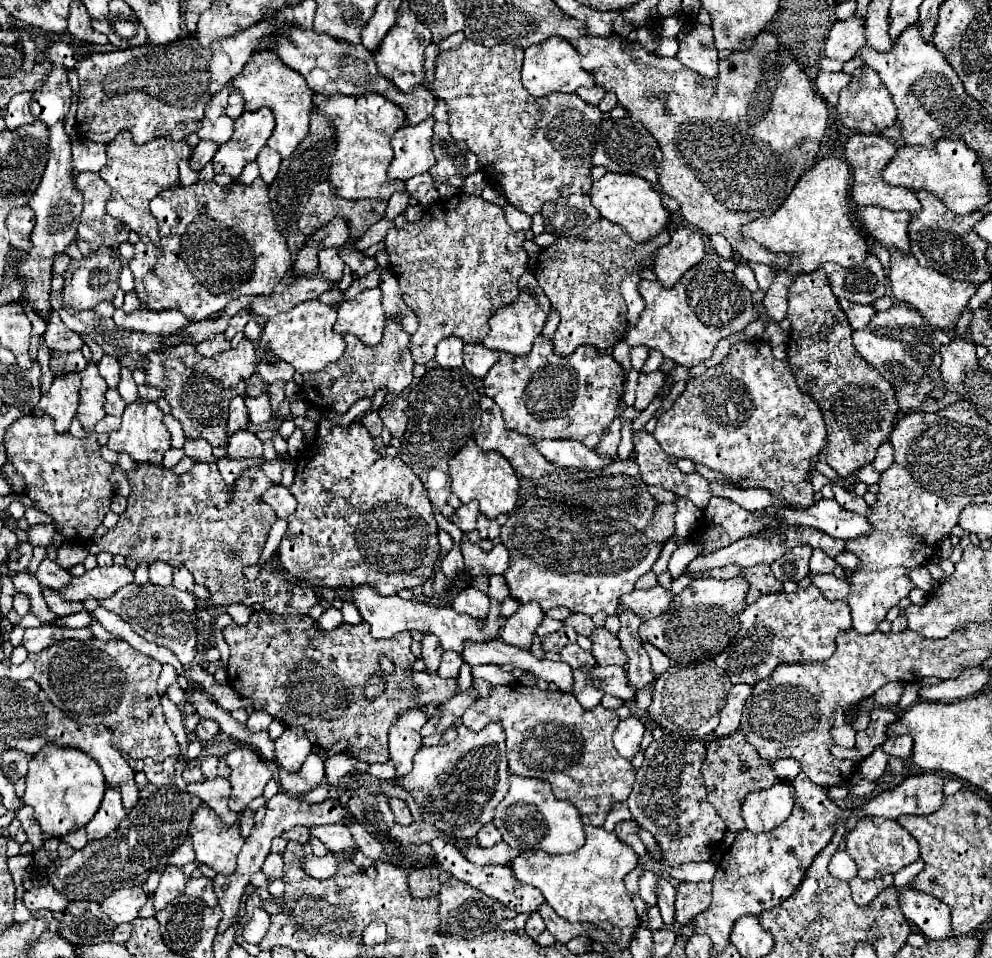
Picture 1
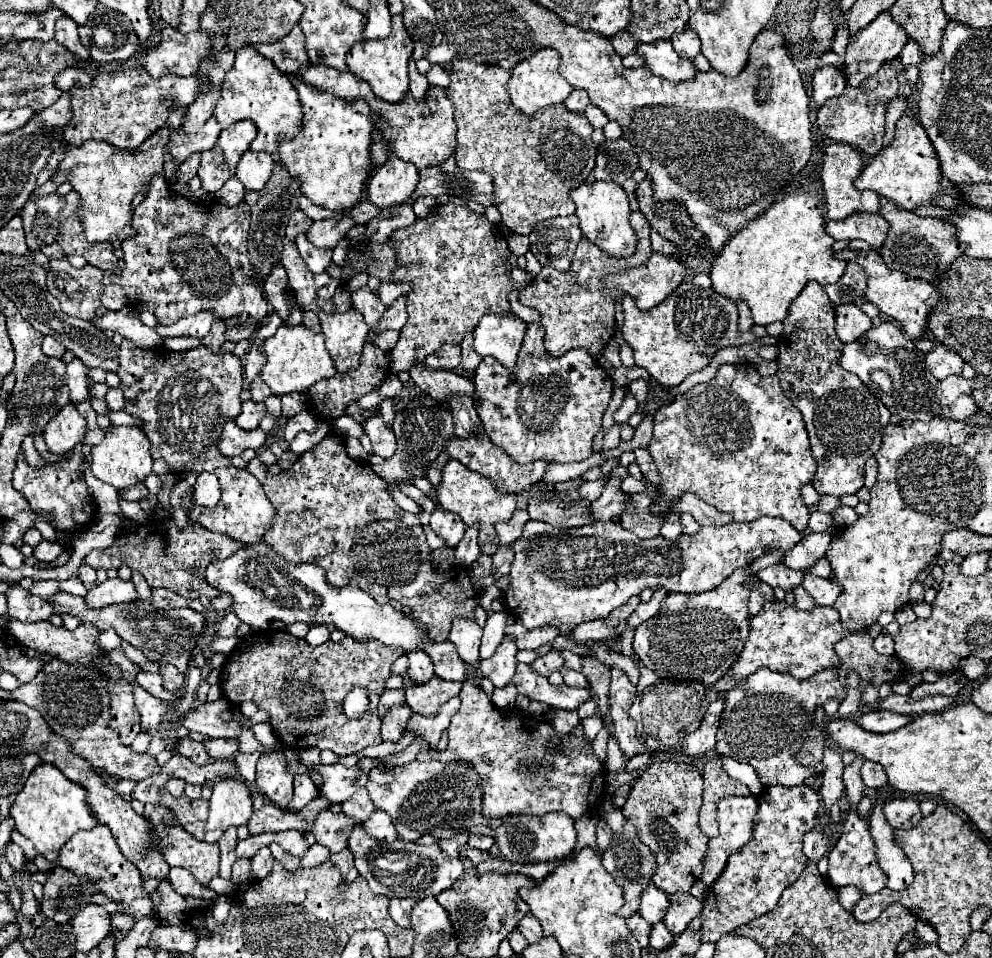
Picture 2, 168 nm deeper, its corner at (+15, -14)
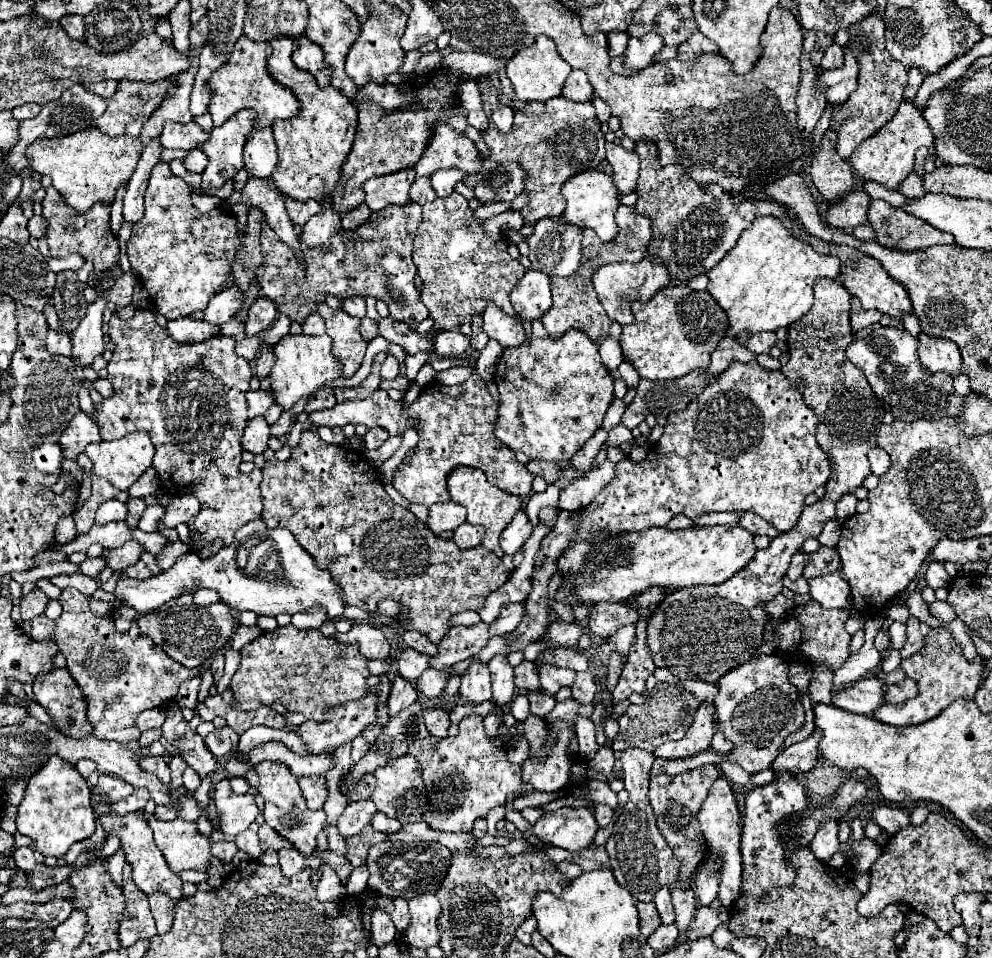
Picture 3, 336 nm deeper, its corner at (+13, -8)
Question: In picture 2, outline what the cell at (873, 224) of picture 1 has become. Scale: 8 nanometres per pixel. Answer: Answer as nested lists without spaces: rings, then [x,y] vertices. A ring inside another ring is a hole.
[[[853,213],[843,221],[827,221],[825,229],[833,239],[861,239],[877,251],[887,237],[889,223],[877,213]]]

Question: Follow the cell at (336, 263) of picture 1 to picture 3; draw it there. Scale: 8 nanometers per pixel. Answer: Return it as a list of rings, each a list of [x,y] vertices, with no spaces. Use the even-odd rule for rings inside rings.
[[[331,201],[327,203],[321,203],[321,211],[317,215],[313,215],[305,227],[303,227],[303,243],[309,245],[311,249],[317,249],[317,247],[323,247],[329,243],[329,239],[339,233],[341,225],[339,225],[339,215],[335,215],[333,211],[333,205]]]

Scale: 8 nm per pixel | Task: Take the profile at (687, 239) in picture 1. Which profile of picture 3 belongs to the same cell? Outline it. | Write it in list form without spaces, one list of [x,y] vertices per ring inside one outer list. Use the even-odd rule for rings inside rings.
[[[649,255],[639,263],[609,263],[609,265],[603,265],[599,271],[595,271],[591,281],[593,281],[595,293],[599,297],[599,303],[603,305],[609,319],[624,326],[635,321],[631,311],[633,301],[647,303],[655,293],[659,293],[661,289],[665,289],[669,285],[671,277],[669,277],[663,261],[659,261],[659,257]]]

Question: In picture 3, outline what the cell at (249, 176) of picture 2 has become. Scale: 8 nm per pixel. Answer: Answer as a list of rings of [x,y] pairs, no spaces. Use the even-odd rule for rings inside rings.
[[[271,127],[261,131],[251,131],[251,137],[247,137],[243,163],[249,175],[261,177],[261,179],[271,177],[277,165],[277,145],[275,145]]]

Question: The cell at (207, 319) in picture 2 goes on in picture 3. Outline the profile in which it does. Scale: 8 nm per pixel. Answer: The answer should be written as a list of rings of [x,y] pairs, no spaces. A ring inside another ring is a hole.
[[[237,287],[223,289],[209,301],[209,307],[203,313],[203,321],[211,325],[223,325],[227,323],[239,309],[243,307],[243,293]]]

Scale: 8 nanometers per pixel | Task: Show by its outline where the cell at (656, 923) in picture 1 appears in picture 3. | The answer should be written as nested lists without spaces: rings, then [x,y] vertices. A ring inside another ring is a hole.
[[[637,903],[635,905],[637,911],[639,911],[639,927],[641,927],[641,933],[643,937],[649,937],[661,923],[659,915],[657,915],[657,909],[653,903]]]

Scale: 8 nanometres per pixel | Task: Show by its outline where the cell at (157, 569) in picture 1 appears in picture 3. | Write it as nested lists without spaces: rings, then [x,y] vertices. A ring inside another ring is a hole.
[[[137,561],[135,565],[131,565],[131,567],[125,569],[125,575],[133,577],[133,579],[149,579],[151,571],[147,569],[147,565],[143,561]]]

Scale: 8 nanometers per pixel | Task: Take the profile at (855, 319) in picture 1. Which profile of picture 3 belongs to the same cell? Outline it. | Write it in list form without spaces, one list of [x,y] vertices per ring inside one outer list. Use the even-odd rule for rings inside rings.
[[[857,297],[851,299],[851,329],[853,333],[873,325],[873,323],[879,323],[881,321],[881,313],[879,311],[867,311],[861,307],[861,301]]]

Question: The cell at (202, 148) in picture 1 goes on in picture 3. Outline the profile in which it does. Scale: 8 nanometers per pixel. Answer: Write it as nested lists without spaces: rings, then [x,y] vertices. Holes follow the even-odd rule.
[[[199,147],[191,149],[191,151],[187,151],[187,155],[183,159],[183,165],[189,173],[201,173],[207,167],[207,155]]]

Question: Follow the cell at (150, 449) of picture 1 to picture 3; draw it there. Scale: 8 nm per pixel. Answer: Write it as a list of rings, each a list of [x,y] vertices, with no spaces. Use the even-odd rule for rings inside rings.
[[[135,431],[135,433],[129,433],[127,437],[123,437],[119,441],[93,443],[87,447],[85,453],[93,461],[93,469],[95,469],[97,477],[105,477],[113,487],[127,491],[145,473],[145,469],[151,465],[155,445],[151,443],[151,437],[145,431]]]

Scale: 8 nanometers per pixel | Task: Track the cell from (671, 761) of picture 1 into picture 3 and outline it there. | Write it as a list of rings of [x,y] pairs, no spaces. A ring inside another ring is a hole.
[[[703,765],[697,769],[685,771],[681,775],[675,775],[675,777],[659,775],[655,779],[651,779],[651,787],[649,787],[647,797],[649,797],[649,803],[653,807],[659,833],[665,837],[667,845],[673,849],[673,855],[681,861],[681,869],[677,875],[677,883],[681,883],[681,885],[691,883],[695,869],[707,857],[707,845],[701,837],[697,813],[701,809],[701,803],[707,797],[709,785],[715,783],[717,779],[719,779],[719,771],[715,765]]]

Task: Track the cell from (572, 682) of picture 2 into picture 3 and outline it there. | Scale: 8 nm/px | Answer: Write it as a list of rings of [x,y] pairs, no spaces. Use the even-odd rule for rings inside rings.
[[[589,671],[577,673],[577,679],[571,685],[571,689],[573,689],[573,699],[583,701],[585,705],[587,703],[593,703],[593,697],[595,697],[595,689],[597,687],[595,687],[595,679],[593,679],[593,675]]]

